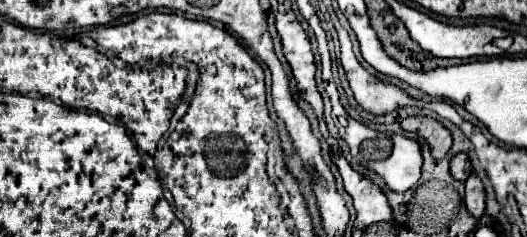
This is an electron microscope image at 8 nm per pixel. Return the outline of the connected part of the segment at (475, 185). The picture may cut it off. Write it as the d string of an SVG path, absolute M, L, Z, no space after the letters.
M472 173L468 179L466 179L466 197L464 197L464 203L468 207L468 211L480 219L484 215L484 209L486 209L486 191L484 191L484 185L480 181L480 177L476 173Z

